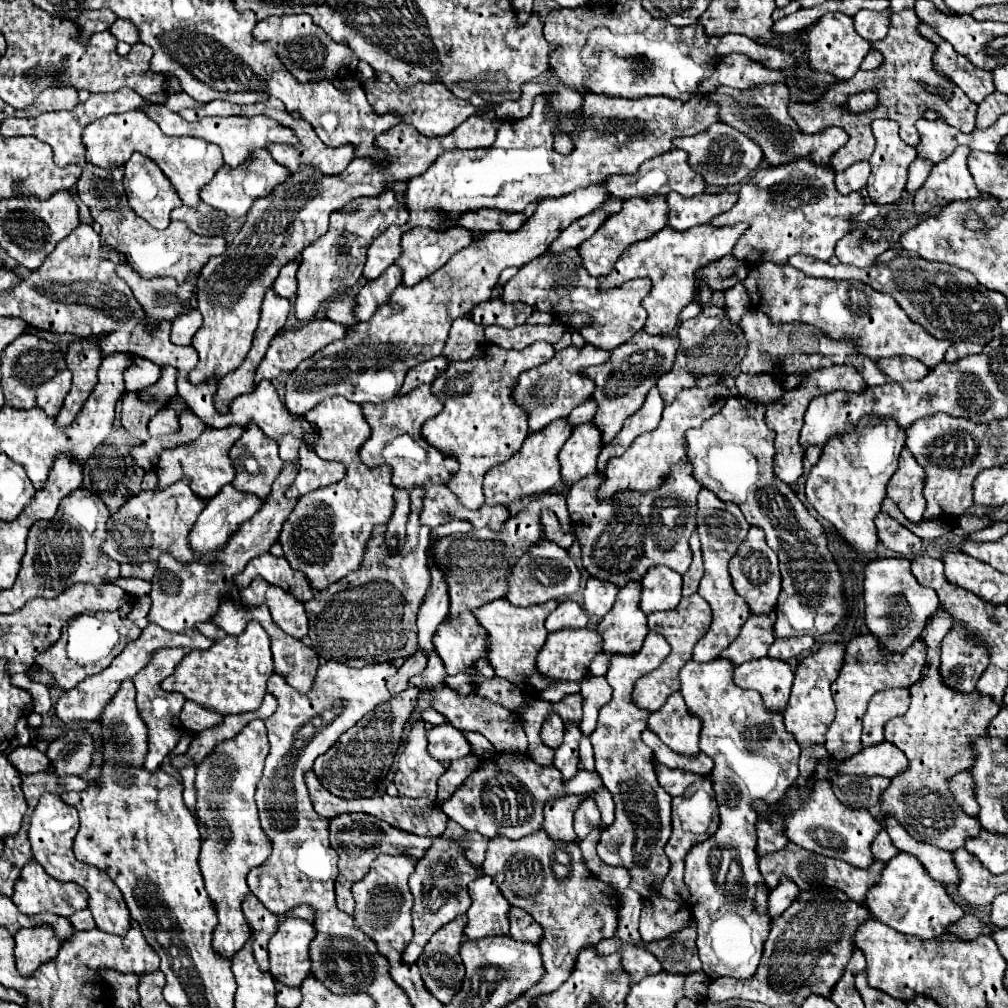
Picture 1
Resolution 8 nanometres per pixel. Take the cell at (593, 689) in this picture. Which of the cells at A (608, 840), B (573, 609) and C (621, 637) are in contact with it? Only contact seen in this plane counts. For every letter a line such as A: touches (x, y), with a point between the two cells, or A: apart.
A: touches (603, 705)
B: apart
C: apart

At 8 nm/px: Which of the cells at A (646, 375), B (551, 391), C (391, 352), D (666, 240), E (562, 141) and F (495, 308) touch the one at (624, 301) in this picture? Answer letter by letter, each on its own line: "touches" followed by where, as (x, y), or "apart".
A: touches (627, 341)
B: touches (597, 347)
C: touches (533, 259)
D: touches (644, 298)
E: apart
F: touches (517, 302)

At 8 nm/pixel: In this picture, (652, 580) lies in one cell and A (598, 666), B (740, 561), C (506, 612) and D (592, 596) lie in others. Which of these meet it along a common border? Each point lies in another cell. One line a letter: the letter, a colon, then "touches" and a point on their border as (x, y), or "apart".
A: apart
B: apart
C: apart
D: apart

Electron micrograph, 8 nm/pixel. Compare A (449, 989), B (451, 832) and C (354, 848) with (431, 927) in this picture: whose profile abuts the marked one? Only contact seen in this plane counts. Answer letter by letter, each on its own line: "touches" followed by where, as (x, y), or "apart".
A: touches (435, 933)
B: touches (461, 850)
C: touches (426, 850)

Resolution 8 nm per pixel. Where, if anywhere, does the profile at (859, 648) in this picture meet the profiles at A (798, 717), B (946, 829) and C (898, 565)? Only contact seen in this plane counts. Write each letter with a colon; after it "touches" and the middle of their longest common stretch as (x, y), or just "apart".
A: touches (832, 696)
B: touches (926, 649)
C: touches (887, 648)

